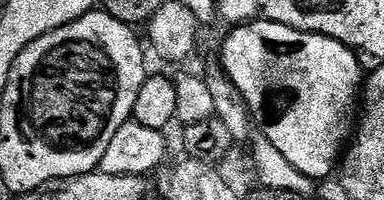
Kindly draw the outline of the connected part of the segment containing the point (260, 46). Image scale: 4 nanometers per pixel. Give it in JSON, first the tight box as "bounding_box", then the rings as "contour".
{"bounding_box":[218,19,362,179],"contour":[[[263,19],[249,21],[243,25],[237,25],[231,32],[232,34],[230,34],[224,41],[224,50],[221,51],[220,60],[218,61],[222,66],[224,73],[227,74],[227,80],[230,82],[231,88],[236,88],[237,91],[244,96],[244,101],[248,104],[246,109],[250,114],[251,120],[255,122],[255,124],[256,121],[260,124],[257,125],[259,132],[264,133],[266,139],[268,139],[270,143],[272,143],[274,147],[286,157],[287,162],[292,163],[302,175],[306,175],[313,179],[333,176],[334,170],[341,160],[342,150],[345,148],[346,142],[353,132],[354,113],[352,117],[352,104],[354,104],[355,101],[357,104],[358,94],[362,89],[362,70],[356,56],[354,56],[345,45],[338,43],[334,39],[330,39],[326,35],[303,33],[297,29],[286,27],[282,23],[274,23],[273,21],[265,21]]]}

